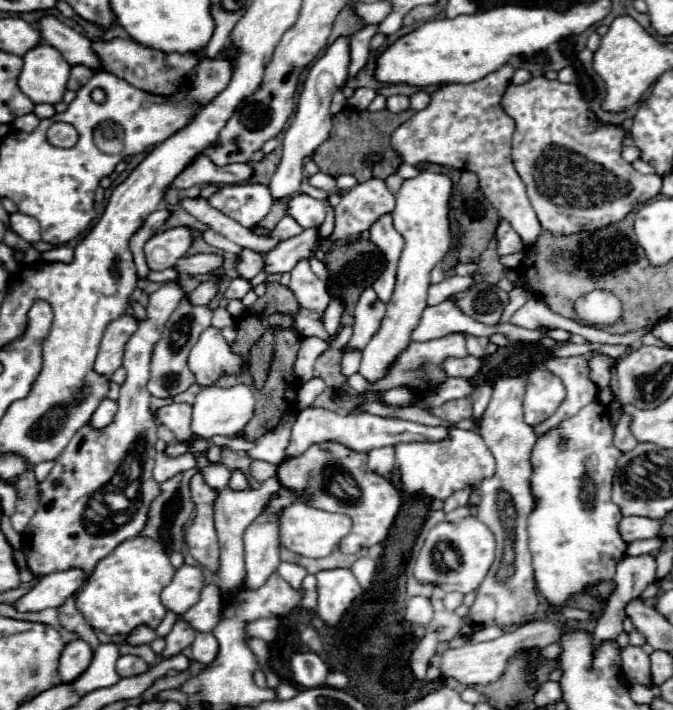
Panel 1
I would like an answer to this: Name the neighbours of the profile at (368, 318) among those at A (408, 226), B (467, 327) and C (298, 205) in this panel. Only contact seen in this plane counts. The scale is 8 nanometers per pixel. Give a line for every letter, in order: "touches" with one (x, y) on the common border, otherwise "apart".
A: touches (378, 327)
B: apart
C: apart

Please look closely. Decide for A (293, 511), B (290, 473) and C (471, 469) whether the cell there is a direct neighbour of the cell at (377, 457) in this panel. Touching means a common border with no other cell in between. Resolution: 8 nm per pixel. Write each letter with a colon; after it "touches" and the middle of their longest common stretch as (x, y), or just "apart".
A: apart
B: touches (373, 471)
C: touches (394, 457)

